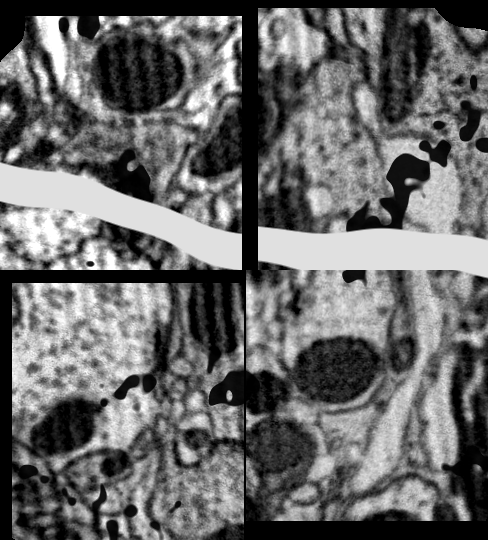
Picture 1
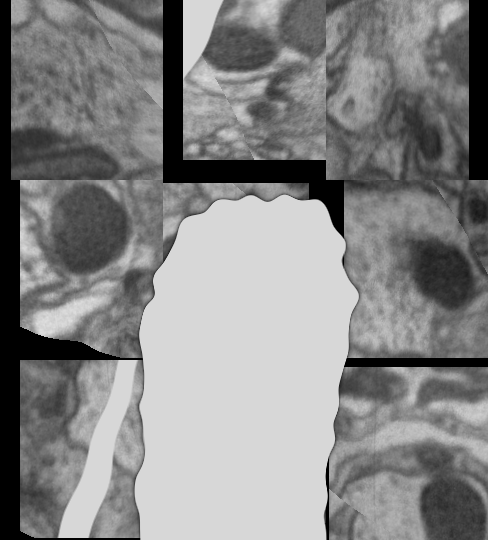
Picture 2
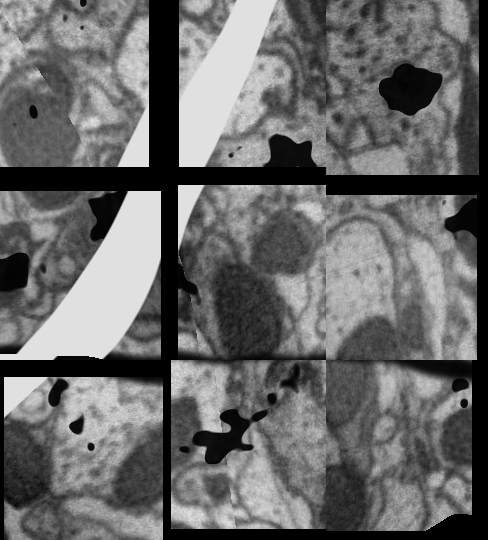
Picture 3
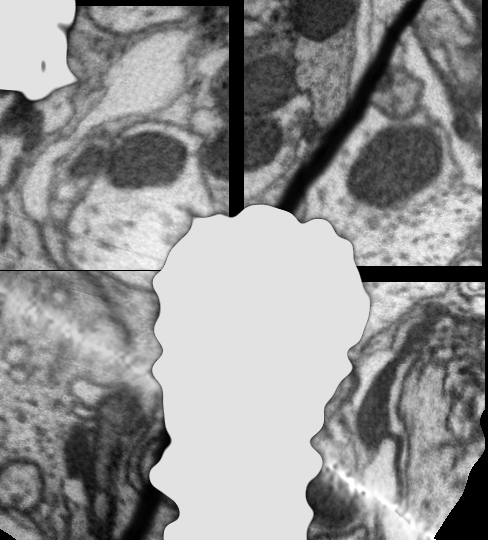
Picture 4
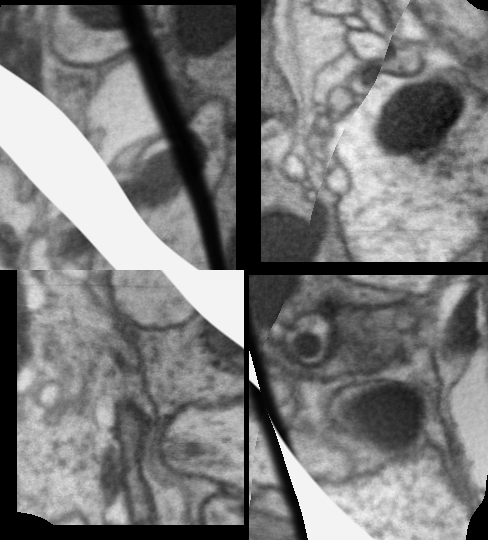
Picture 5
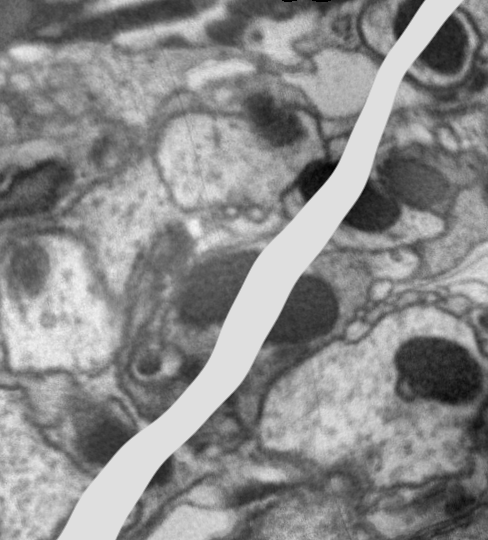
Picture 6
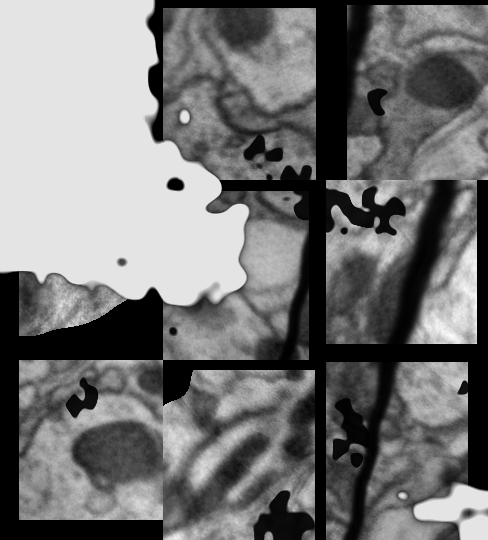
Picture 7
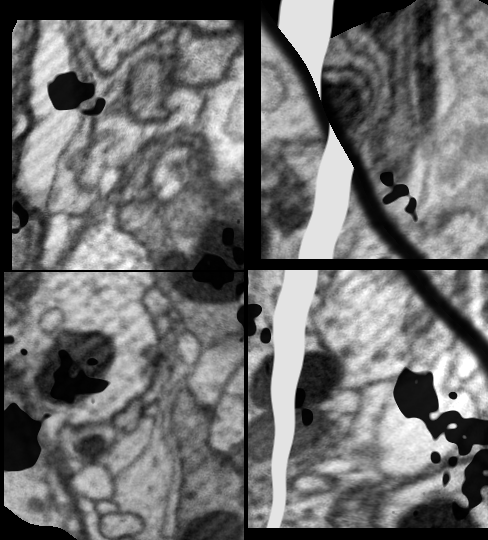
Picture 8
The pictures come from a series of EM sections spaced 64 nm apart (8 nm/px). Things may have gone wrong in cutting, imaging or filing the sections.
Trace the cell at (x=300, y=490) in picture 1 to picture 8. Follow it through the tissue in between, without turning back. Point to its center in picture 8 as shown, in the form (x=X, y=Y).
(x=310, y=485)

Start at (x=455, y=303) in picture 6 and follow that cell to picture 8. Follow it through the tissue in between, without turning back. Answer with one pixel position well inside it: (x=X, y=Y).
(x=130, y=420)

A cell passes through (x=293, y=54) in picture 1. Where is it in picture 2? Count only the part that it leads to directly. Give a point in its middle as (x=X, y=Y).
(x=361, y=94)

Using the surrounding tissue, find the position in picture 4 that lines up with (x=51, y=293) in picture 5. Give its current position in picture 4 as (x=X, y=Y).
(x=6, y=225)

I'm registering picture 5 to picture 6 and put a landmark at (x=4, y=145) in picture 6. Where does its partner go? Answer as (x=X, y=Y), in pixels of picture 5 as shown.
(x=89, y=433)

